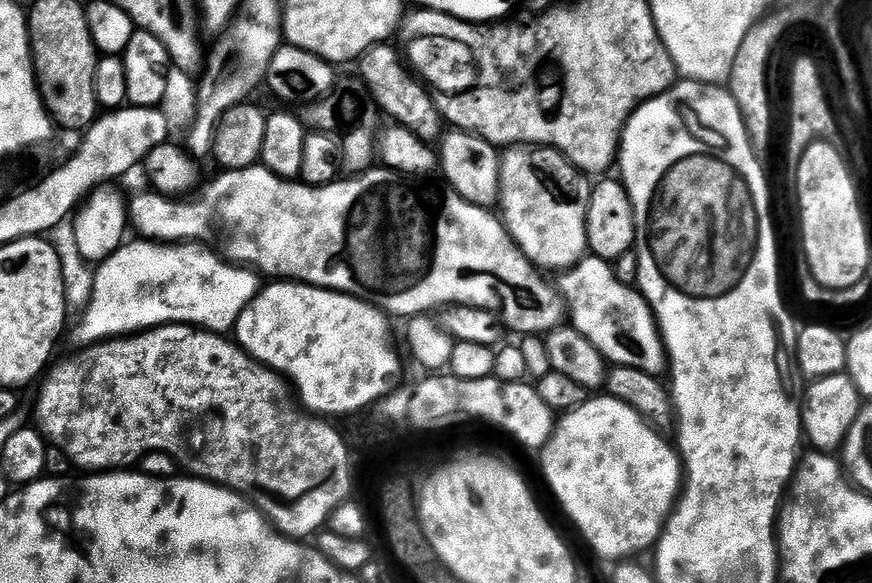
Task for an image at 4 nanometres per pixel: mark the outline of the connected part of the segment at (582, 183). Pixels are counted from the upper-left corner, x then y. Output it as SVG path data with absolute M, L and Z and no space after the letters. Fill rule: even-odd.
M508 146L503 149L498 212L517 248L533 265L541 269L567 270L580 263L589 251L590 183L589 177L575 165L567 165L562 172L554 170L550 156L551 149L543 146Z

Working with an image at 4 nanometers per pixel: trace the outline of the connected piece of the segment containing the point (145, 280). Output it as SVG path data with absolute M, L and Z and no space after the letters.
M143 238L137 241L137 244L122 243L116 252L99 262L90 281L92 297L72 332L76 346L98 344L102 340L161 328L164 324L186 324L205 332L228 334L235 329L244 309L258 295L255 271L228 263L199 242L153 242Z

